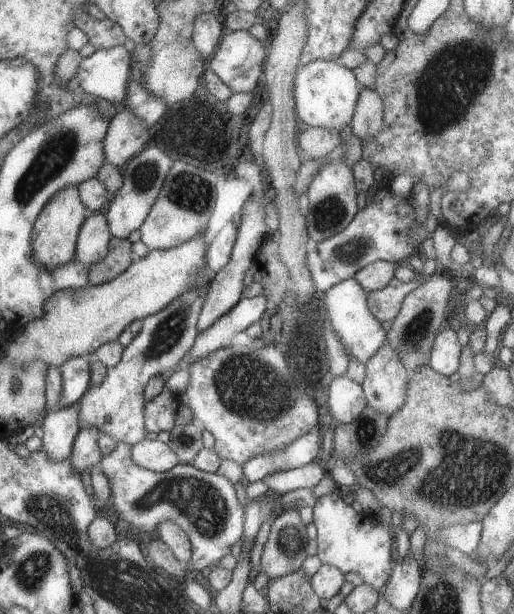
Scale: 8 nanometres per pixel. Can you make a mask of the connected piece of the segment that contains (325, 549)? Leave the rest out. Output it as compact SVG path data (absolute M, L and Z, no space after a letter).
M336 487L335 491L331 491L325 497L319 497L315 501L312 508L312 523L317 529L316 557L321 564L333 566L343 575L348 572L358 574L363 584L378 591L388 581L394 563L393 530L391 527L381 525L381 521L377 518L365 513L355 513L347 503L343 503L340 496L344 492L345 490Z

